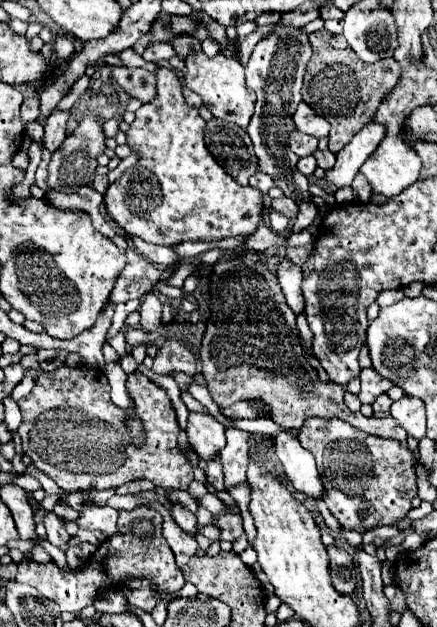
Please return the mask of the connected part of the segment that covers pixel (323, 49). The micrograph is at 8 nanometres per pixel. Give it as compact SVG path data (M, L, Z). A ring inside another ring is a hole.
M318 30L310 34L312 44L312 58L308 62L306 74L304 74L304 90L302 100L316 110L322 118L326 118L332 124L328 150L338 152L342 146L346 146L352 136L368 124L380 102L392 92L400 82L400 64L394 58L386 58L386 66L382 62L378 64L366 64L362 62L354 50L350 50L346 38L342 34L332 34L328 30Z

